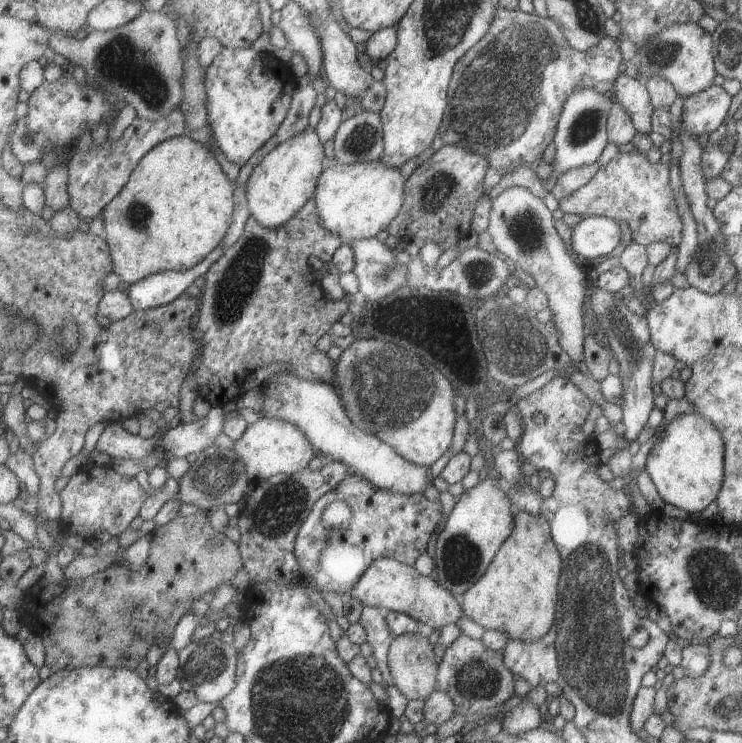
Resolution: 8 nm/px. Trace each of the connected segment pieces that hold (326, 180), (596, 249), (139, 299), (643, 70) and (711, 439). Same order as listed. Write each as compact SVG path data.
M383 157L350 165L335 162L329 164L321 175L315 196L324 225L330 231L340 234L342 242L349 243L351 246L355 239L370 239L377 236L381 230L387 229L392 224L404 208L407 182L408 178L405 178L401 168L388 165Z
M585 217L571 230L572 252L583 260L593 262L594 258L607 256L619 245L621 232L617 222L607 217Z
M190 268L189 270L179 271L163 271L147 278L141 279L139 282L130 285L129 296L133 301L134 308L136 309L152 309L160 307L174 300L177 300L184 292L199 278L197 268Z
M673 21L665 25L646 42L643 41L635 50L632 62L635 64L639 81L651 77L664 78L683 98L706 89L712 84L716 72L712 53L712 36L701 29L697 23L681 23Z
M697 413L690 415L677 415L660 433L655 444L646 457L644 470L650 476L656 492L667 504L681 508L687 513L700 512L712 500L716 500L718 490L721 488L723 478L723 453L721 435L717 429Z

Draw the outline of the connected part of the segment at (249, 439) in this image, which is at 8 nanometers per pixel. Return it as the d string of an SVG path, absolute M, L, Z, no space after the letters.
M259 418L251 423L245 434L234 441L233 450L242 458L251 482L281 473L294 475L307 468L315 456L319 456L307 435L298 426L272 418Z

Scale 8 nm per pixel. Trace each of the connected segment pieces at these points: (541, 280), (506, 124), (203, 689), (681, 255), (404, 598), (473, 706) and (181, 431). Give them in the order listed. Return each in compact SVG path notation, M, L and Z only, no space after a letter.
M519 185L509 187L492 198L489 234L496 250L508 257L515 267L531 275L536 287L548 297L548 306L553 314L551 322L556 326L558 341L567 354L580 367L583 358L583 337L586 332L581 313L586 311L585 298L588 289L585 274L577 268L555 231L557 214L551 213L543 199L531 194Z
M500 7L497 9L496 17L493 19L490 31L456 64L450 84L449 104L440 128L440 133L437 134L435 150L441 150L445 145L462 146L487 159L487 162L490 164L490 169L493 171L499 170L502 173L502 177L515 173L521 165L527 165L534 170L537 165L541 164L543 150L552 142L556 134L556 125L559 124L560 113L563 110L566 99L576 91L588 88L602 94L604 97L608 97L610 100L614 100L614 82L621 73L619 64L623 64L623 60L621 59L619 47L615 39L601 37L587 50L578 51L568 43L568 39L564 37L564 30L553 19L540 17L533 13L527 14L519 9L511 10Z
M216 634L190 642L180 650L178 680L185 691L195 692L200 702L221 704L237 686L238 650L221 640Z
M682 190L679 193L674 193L674 201L682 222L682 237L681 242L676 246L678 257L675 266L676 272L683 274L687 265L694 260L693 254L697 250L698 240L696 224L688 207L690 204Z
M381 557L363 573L361 580L347 593L357 599L362 606L380 607L384 611L397 611L410 614L427 630L445 628L463 617L464 610L459 598L445 588L434 575L423 576L415 567L402 563L400 560Z
M460 634L446 649L440 662L438 674L439 691L445 691L456 702L460 715L482 713L482 721L516 694L516 674L506 665L503 651L494 651L481 639Z
M213 406L207 416L190 423L170 428L158 440L158 449L169 452L174 457L189 456L191 452L199 454L212 447L217 436L224 432L227 408Z

